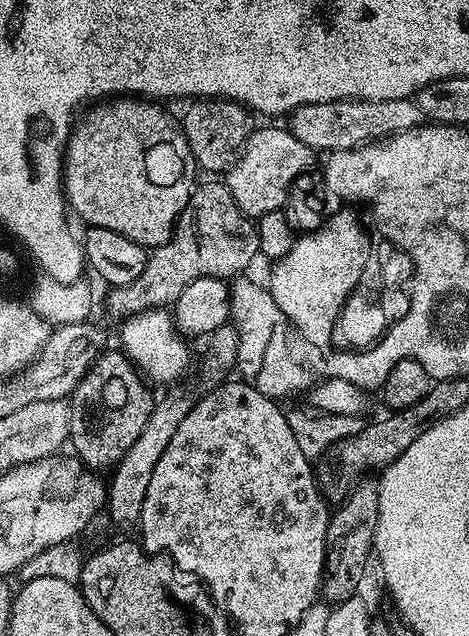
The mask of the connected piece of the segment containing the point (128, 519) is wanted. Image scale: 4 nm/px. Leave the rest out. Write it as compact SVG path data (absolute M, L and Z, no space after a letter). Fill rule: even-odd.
M176 390L176 398L170 400L168 404L161 397L154 406L152 414L149 415L148 422L145 423L136 442L128 448L128 453L124 454L118 465L115 465L112 482L109 481L107 489L106 514L118 526L137 525L142 517L144 498L147 496L148 485L152 480L152 473L156 470L156 464L160 460L160 455L164 454L164 449L172 440L176 430L179 429L180 422L188 414L193 402L186 402L182 397L185 391Z

